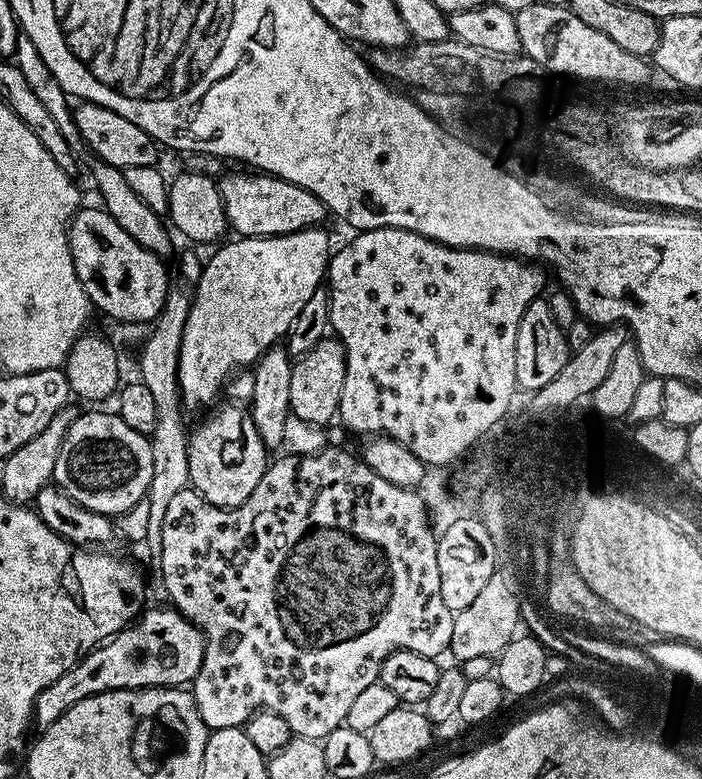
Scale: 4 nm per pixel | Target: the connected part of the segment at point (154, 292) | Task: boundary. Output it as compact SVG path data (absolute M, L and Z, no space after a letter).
M81 207L68 225L68 241L74 258L74 270L78 274L78 282L82 282L82 290L88 296L89 305L93 309L101 308L108 316L121 320L124 324L144 324L152 322L163 309L164 300L167 298L170 287L168 280L168 268L165 261L155 256L150 250L142 248L109 212L103 207L96 208Z

